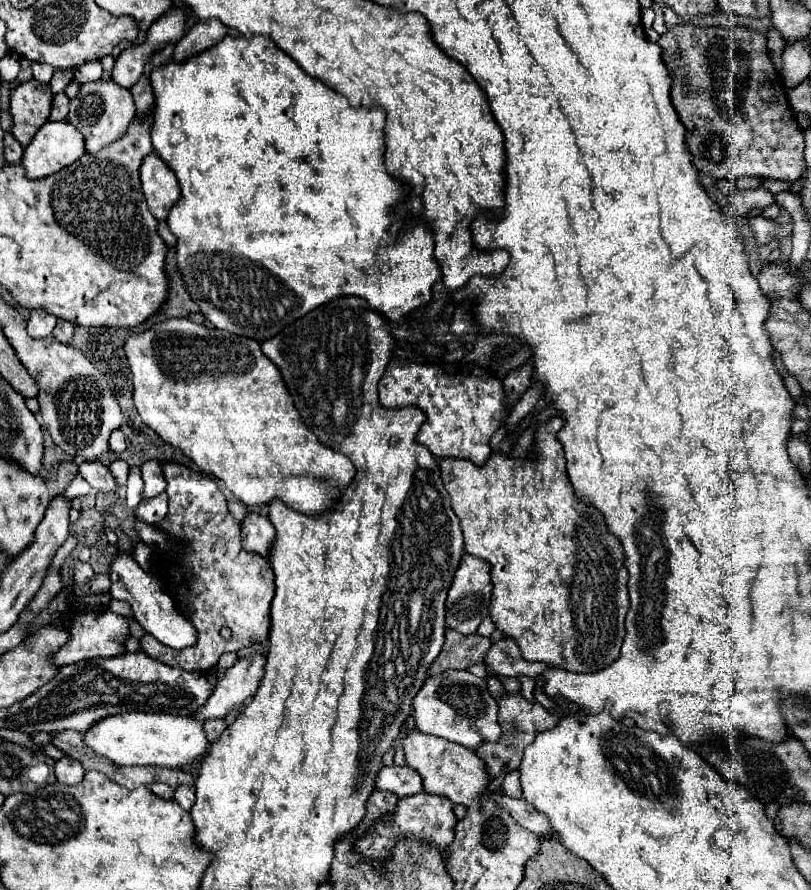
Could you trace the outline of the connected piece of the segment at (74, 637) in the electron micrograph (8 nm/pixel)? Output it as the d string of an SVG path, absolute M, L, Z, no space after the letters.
M71 609L69 613L73 615L69 621L69 627L67 627L71 641L67 641L67 645L63 645L63 649L57 649L55 653L51 653L51 661L55 661L55 665L63 667L63 665L71 665L71 663L91 659L91 657L113 657L113 655L119 655L125 651L123 641L129 635L129 625L127 625L125 617L115 615L109 609L95 609L95 611Z

